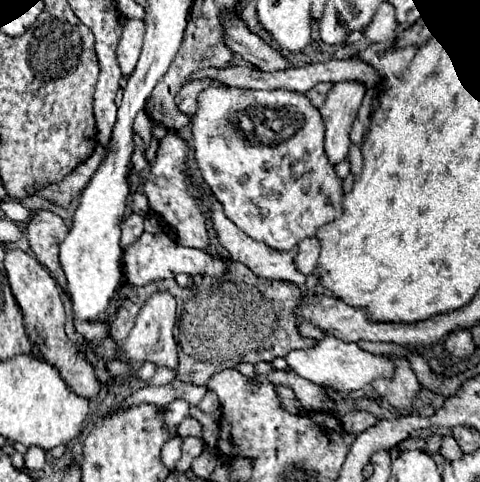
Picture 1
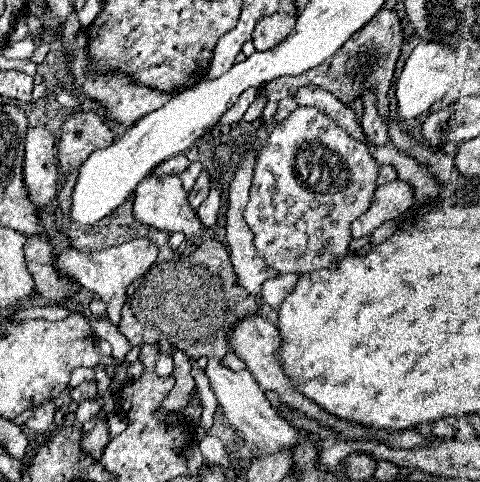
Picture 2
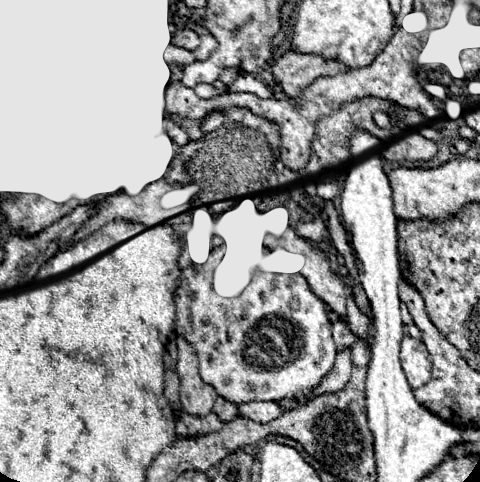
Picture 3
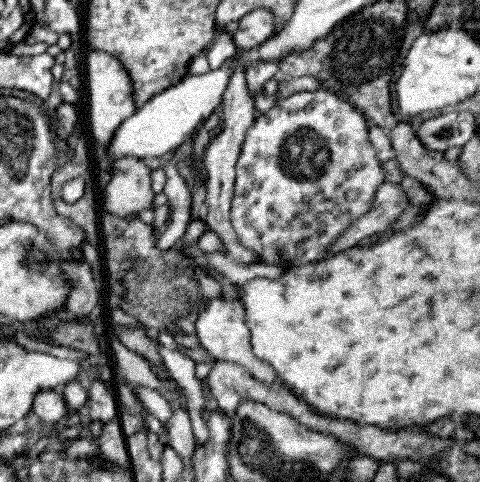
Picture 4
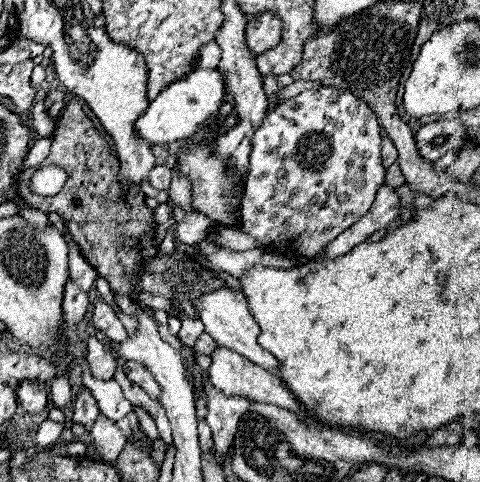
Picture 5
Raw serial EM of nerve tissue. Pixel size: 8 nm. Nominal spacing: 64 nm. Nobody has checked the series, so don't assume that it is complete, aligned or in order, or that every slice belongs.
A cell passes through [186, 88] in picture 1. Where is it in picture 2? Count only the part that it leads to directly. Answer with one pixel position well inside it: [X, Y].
[286, 107]

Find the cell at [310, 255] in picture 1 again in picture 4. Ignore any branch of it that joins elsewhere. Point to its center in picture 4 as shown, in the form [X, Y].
[236, 272]

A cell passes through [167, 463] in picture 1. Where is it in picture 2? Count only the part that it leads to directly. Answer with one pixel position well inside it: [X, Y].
[80, 376]

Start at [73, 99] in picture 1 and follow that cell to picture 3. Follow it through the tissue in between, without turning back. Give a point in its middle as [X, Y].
[478, 278]

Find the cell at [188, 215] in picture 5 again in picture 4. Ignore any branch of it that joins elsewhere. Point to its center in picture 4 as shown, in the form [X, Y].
[193, 232]

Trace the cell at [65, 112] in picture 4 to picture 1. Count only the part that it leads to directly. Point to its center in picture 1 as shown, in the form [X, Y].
[36, 292]

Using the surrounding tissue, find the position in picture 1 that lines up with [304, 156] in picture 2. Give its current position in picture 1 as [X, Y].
[233, 126]

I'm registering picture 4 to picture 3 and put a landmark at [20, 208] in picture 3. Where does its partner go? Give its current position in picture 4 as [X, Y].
[302, 459]

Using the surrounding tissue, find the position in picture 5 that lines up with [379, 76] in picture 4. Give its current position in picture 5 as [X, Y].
[386, 80]

